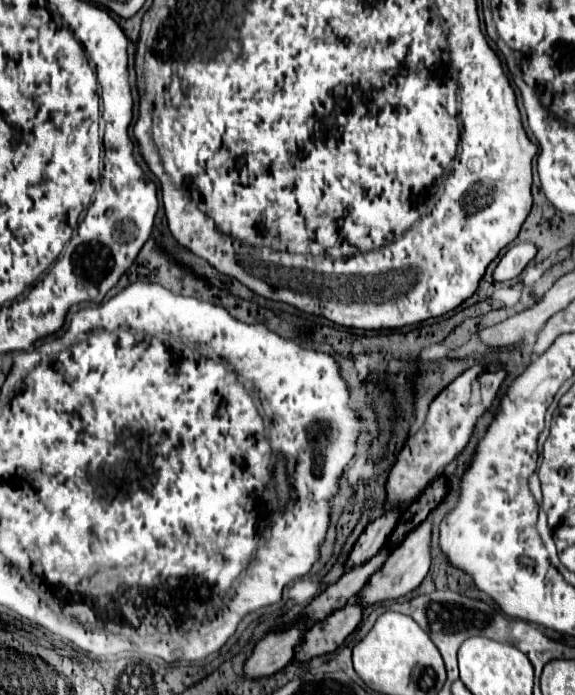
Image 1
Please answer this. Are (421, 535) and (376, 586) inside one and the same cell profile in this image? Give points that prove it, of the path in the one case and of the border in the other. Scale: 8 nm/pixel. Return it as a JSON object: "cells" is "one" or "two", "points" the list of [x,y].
{"cells":"one","points":[[412,559]]}

